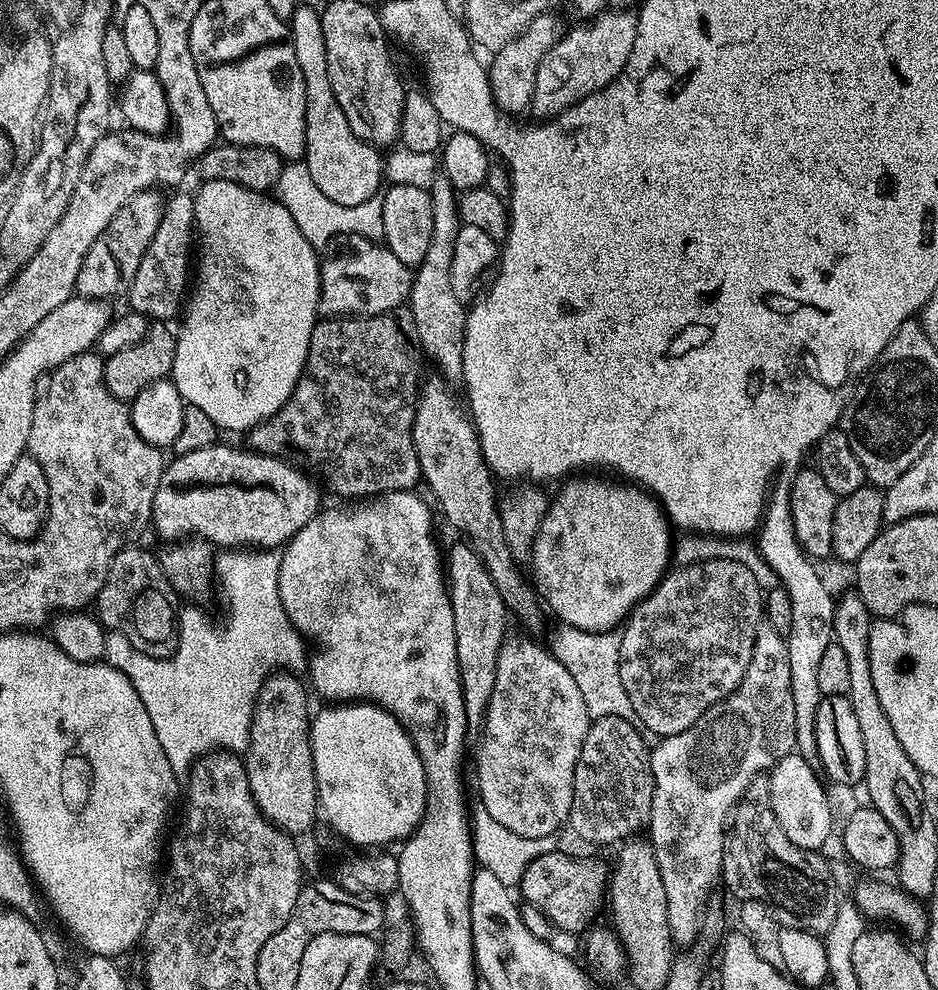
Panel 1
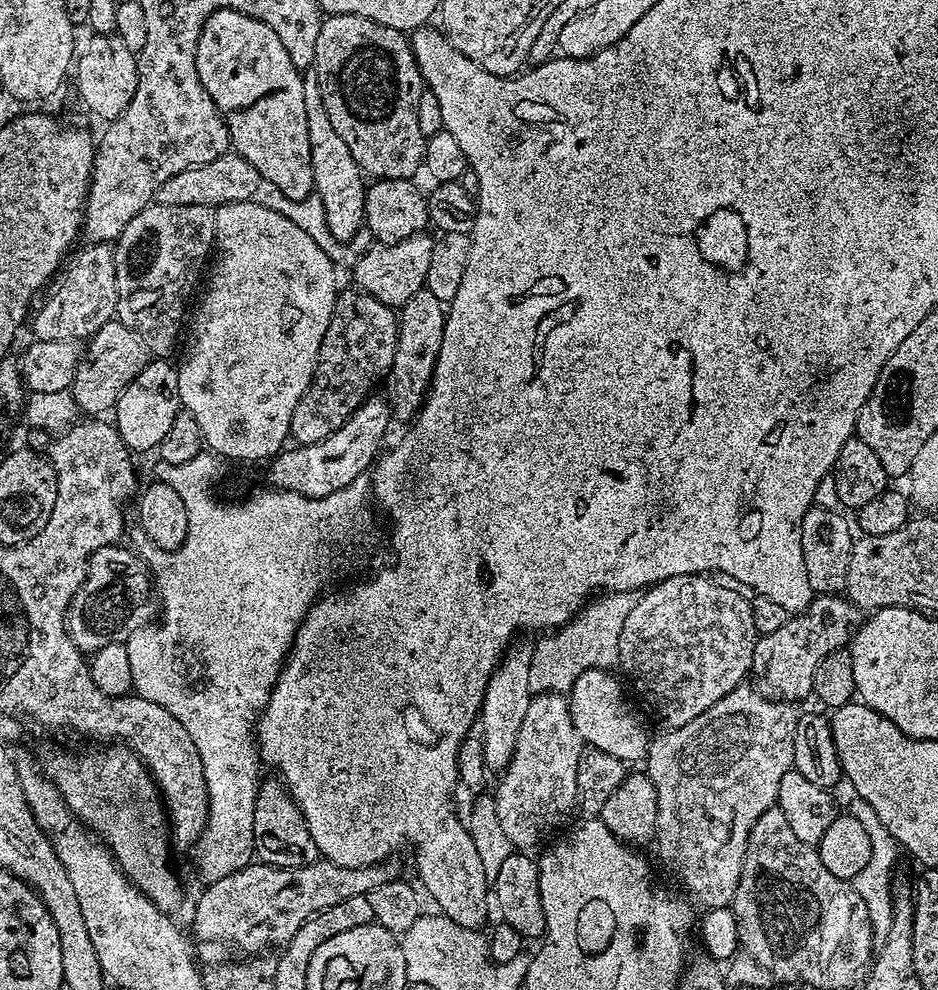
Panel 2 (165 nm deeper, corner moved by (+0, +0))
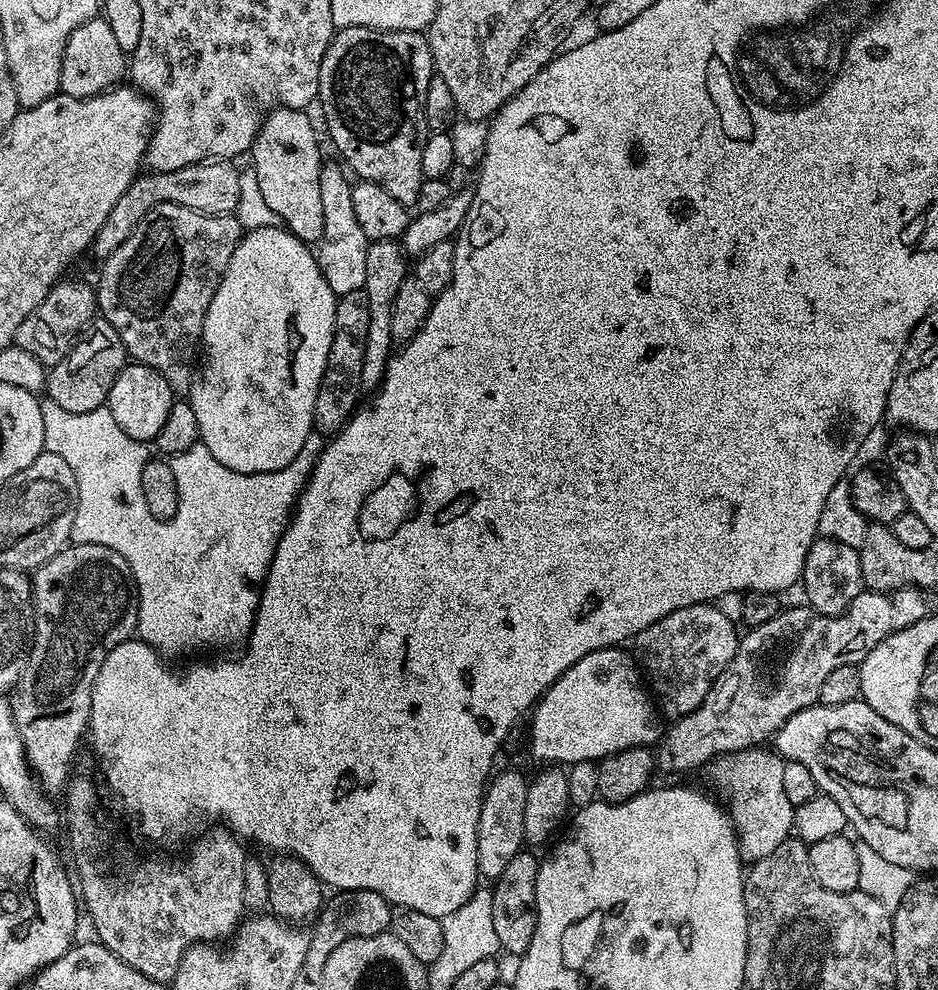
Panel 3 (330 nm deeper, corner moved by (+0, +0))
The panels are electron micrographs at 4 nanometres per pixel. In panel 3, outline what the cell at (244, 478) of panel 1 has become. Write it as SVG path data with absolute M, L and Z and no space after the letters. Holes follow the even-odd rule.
M374 240L366 250L366 282L362 291L368 303L368 329L366 330L366 354L362 358L360 387L365 393L375 393L384 381L388 361L394 355L394 341L390 330L390 314L394 306L394 294L398 294L404 280L410 276L410 260L403 243L395 240Z

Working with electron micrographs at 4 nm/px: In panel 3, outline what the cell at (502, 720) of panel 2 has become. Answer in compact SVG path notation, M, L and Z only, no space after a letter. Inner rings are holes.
M500 772L489 779L478 814L478 870L485 881L494 882L510 866L510 858L525 847L524 814L528 780L520 772Z

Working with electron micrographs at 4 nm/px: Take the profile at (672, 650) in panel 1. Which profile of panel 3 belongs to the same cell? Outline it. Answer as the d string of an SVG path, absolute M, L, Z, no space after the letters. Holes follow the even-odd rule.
M715 603L694 604L658 618L634 638L635 655L659 711L669 721L700 708L722 670L734 658L738 631ZM640 655L640 656L639 656ZM668 715L668 716L667 716Z

